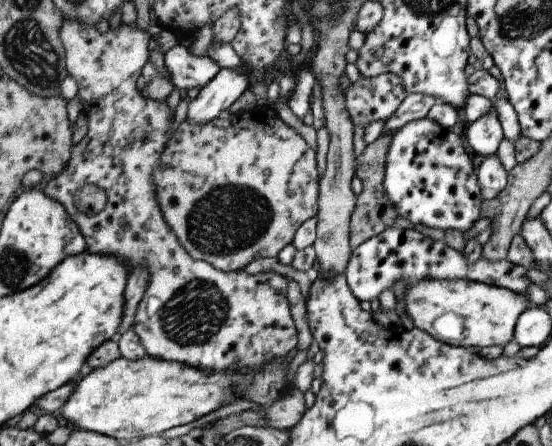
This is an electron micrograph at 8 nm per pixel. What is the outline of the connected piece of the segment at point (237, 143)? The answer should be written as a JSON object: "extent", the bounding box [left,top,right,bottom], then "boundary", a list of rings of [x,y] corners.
{"extent":[154,109,320,272],"boundary":[[[252,109],[239,111],[237,114],[231,115],[230,119],[216,117],[214,120],[206,122],[206,124],[190,124],[188,118],[186,118],[174,131],[172,138],[168,140],[161,159],[158,160],[158,168],[154,168],[154,190],[156,190],[156,198],[158,198],[164,220],[170,225],[178,242],[188,251],[188,254],[195,259],[209,262],[214,268],[221,271],[236,272],[244,269],[252,260],[266,258],[266,256],[272,256],[272,258],[278,256],[278,252],[294,240],[298,228],[309,218],[317,216],[320,174],[318,174],[316,166],[318,166],[316,151],[311,149],[304,138],[298,132],[295,132],[294,128],[284,123],[278,115],[266,116],[266,120],[264,118],[258,119],[256,110]]]}

